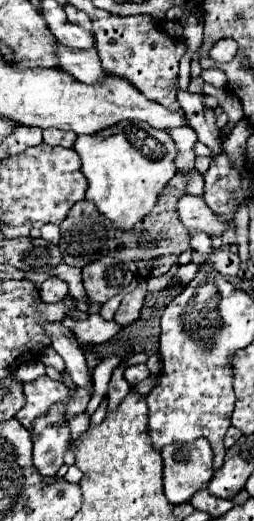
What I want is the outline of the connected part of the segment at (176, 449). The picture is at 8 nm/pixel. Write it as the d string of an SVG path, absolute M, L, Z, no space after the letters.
M197 438L191 444L169 444L161 448L163 454L163 484L165 484L165 496L171 504L183 504L189 502L189 498L197 492L207 488L209 480L213 478L213 450L207 438Z

